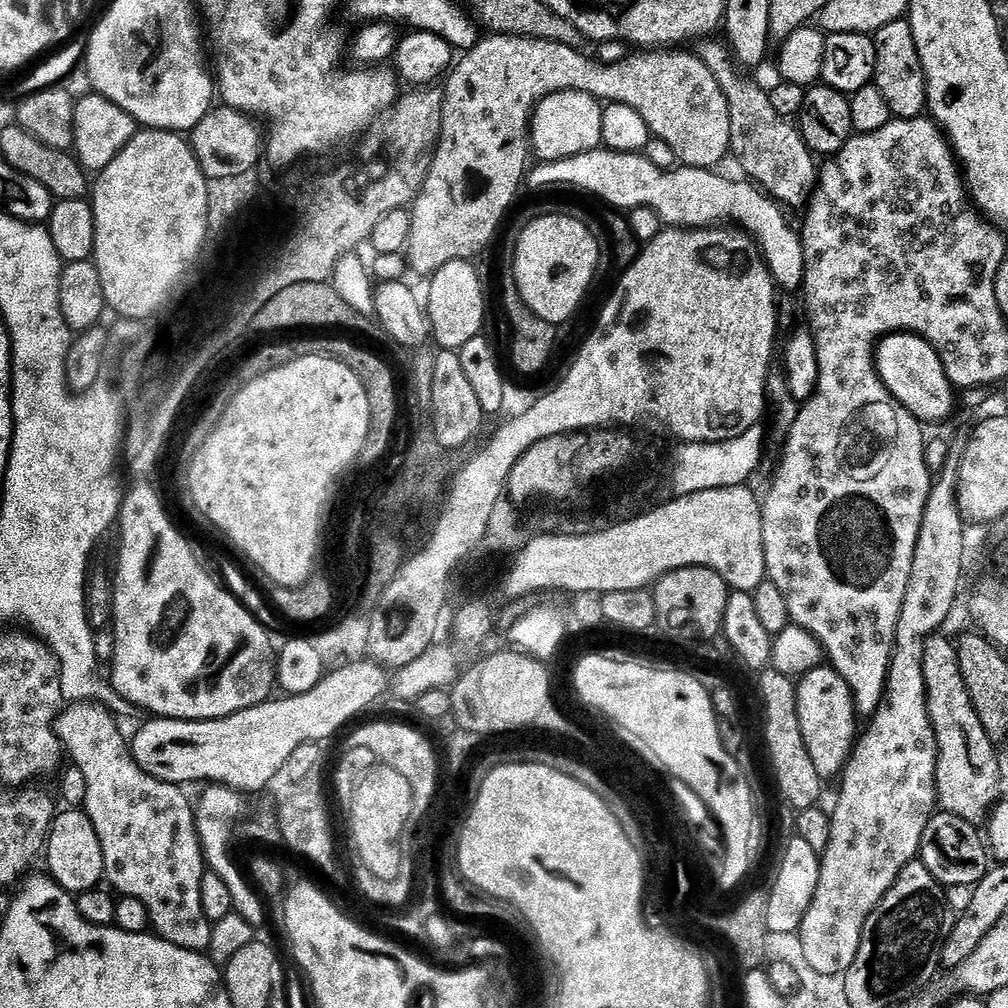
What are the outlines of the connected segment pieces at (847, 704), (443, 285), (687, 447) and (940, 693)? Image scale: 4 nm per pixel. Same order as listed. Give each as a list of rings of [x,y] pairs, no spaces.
[[[819,666],[799,677],[796,684],[796,701],[798,726],[802,726],[806,750],[810,750],[810,762],[814,762],[814,770],[818,770],[821,781],[835,781],[848,765],[848,759],[851,758],[858,739],[858,713],[850,686],[831,666]]]
[[[470,260],[446,262],[437,272],[432,273],[428,284],[426,315],[431,339],[440,343],[444,350],[459,350],[484,328],[484,284],[476,273],[477,265]]]
[[[757,426],[746,430],[746,434],[738,434],[738,438],[730,438],[715,444],[689,444],[687,442],[675,449],[670,460],[668,472],[668,496],[675,498],[686,494],[698,494],[702,490],[718,490],[733,488],[739,484],[747,485],[748,479],[760,468],[760,459],[764,456],[763,427]]]
[[[944,634],[929,636],[922,658],[928,713],[938,742],[936,799],[941,809],[950,810],[958,818],[966,818],[966,822],[980,826],[991,817],[1002,796],[1000,760],[996,757],[997,745],[992,743],[982,728],[981,719],[962,678],[956,647]]]

